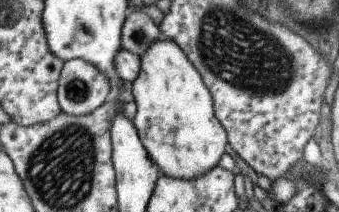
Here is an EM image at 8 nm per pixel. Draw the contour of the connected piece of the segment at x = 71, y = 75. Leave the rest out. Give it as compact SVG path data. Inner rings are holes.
M66 60L57 81L59 109L73 116L86 115L108 99L110 87L107 77L92 62Z

